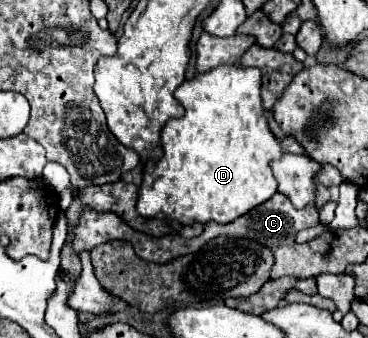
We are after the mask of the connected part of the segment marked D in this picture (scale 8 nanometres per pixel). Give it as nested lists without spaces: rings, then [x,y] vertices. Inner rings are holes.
[[[222,65],[182,83],[176,89],[174,95],[180,105],[184,105],[184,117],[170,119],[162,129],[164,155],[158,163],[154,163],[150,177],[142,179],[138,191],[136,209],[142,217],[154,219],[162,215],[166,221],[176,221],[180,225],[206,225],[210,221],[226,225],[268,201],[276,193],[278,183],[274,181],[268,163],[282,157],[282,145],[268,129],[268,121],[262,115],[260,83],[260,69]]]

